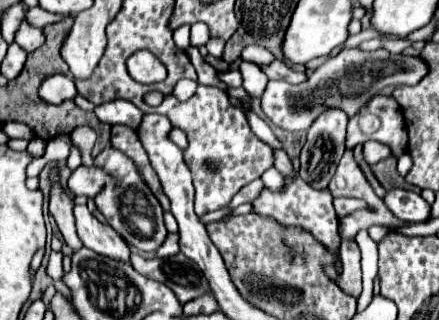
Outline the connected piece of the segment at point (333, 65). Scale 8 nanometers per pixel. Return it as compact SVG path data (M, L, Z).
M358 48L342 50L338 56L328 58L320 68L316 68L306 82L288 84L282 80L270 80L262 94L262 110L272 124L288 132L306 132L318 118L318 110L328 110L340 106L348 116L354 116L366 102L376 96L386 86L404 84L404 76L396 74L396 54L384 48L374 52L362 52Z

